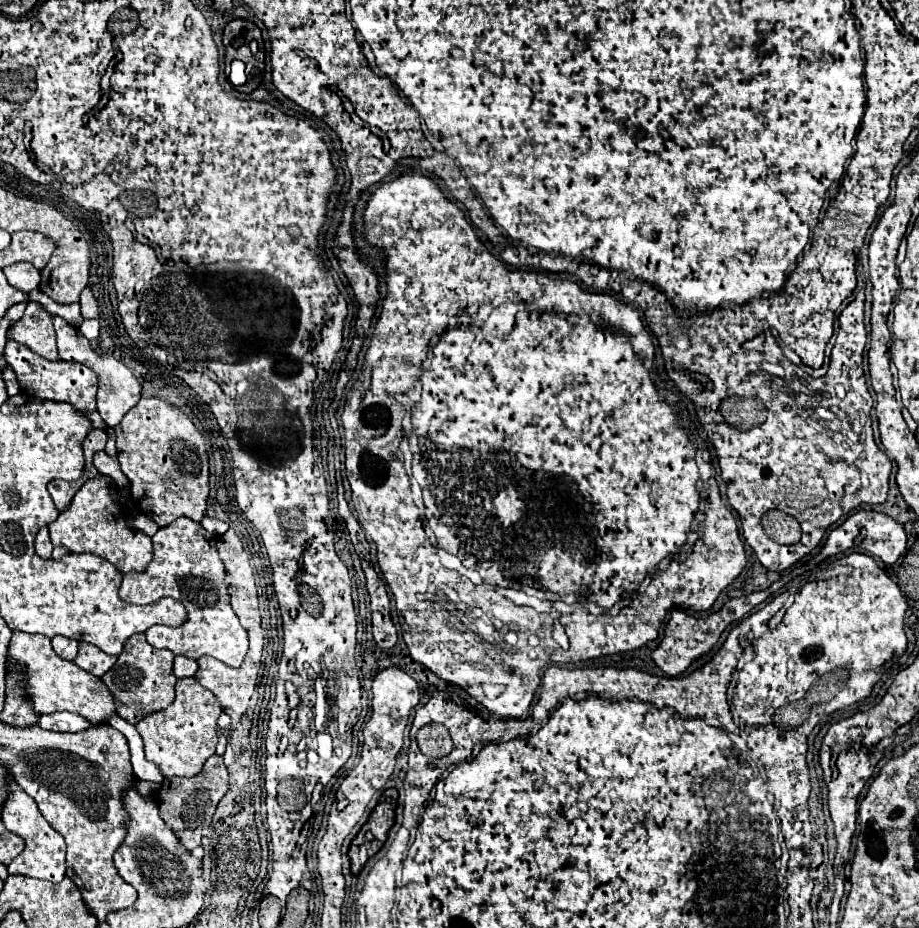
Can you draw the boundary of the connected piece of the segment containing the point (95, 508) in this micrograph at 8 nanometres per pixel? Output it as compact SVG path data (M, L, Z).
M101 475L99 481L87 481L75 495L71 507L49 525L53 545L63 545L73 553L95 553L111 561L121 573L141 571L151 561L151 537L127 527L127 513L119 507L109 493L109 477Z

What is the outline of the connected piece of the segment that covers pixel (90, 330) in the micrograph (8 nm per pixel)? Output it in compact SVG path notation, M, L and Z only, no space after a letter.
M85 319L83 323L81 323L81 333L91 341L91 339L97 339L97 335L99 335L99 321L97 319Z

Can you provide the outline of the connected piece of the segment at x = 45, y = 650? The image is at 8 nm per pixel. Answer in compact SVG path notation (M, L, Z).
M15 631L9 645L9 663L11 661L21 665L27 681L27 697L33 703L37 713L73 711L73 713L81 713L83 717L89 717L93 725L103 723L115 713L113 697L109 697L109 691L105 691L105 685L101 685L101 679L89 677L89 673L85 673L83 669L77 669L75 663L61 659L53 651L49 639L41 635L27 635L27 633Z

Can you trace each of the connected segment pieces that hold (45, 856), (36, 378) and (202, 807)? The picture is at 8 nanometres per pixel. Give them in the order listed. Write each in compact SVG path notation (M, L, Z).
M7 781L11 795L5 801L3 807L3 823L9 831L17 833L23 837L25 841L25 849L23 853L11 861L9 875L25 875L25 877L35 877L35 879L47 879L53 883L59 883L65 877L65 841L63 837L51 829L51 825L47 825L47 821L41 817L37 803L31 801L31 797L27 797L27 793L13 781Z
M7 341L5 359L11 365L11 369L15 371L19 387L25 395L31 395L31 397L37 397L37 399L71 403L73 407L77 407L81 411L91 412L97 409L97 375L89 367L77 365L77 363L65 363L60 359L50 361L32 352L28 347L15 343L15 341Z
M211 755L203 767L203 771L195 777L171 777L161 783L159 789L159 809L163 821L173 829L173 833L179 837L179 841L193 851L201 845L201 831L207 827L213 819L213 813L217 809L217 803L227 793L229 781L227 781L227 769L223 765L223 757Z

